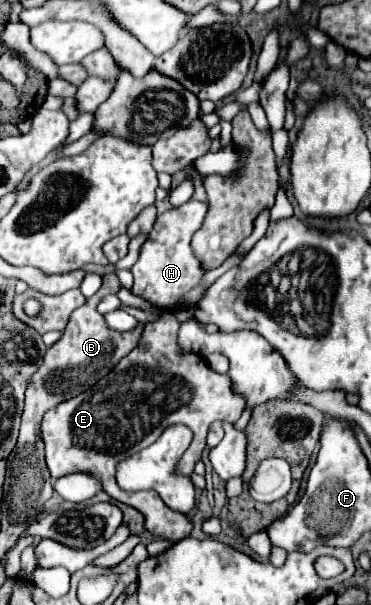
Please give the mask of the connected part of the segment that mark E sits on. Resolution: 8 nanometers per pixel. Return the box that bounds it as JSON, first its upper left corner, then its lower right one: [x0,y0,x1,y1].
[42,312,244,542]

